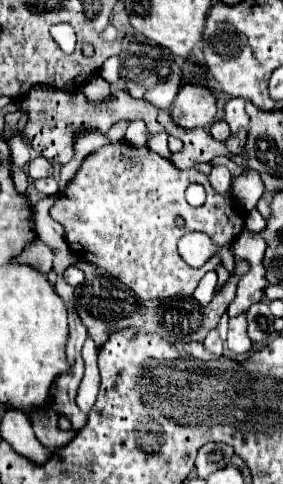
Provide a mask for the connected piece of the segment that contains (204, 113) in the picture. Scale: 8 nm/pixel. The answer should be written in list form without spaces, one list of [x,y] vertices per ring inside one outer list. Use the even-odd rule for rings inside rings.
[[[187,84],[179,90],[171,118],[183,128],[209,128],[217,114],[217,98],[203,84]]]

